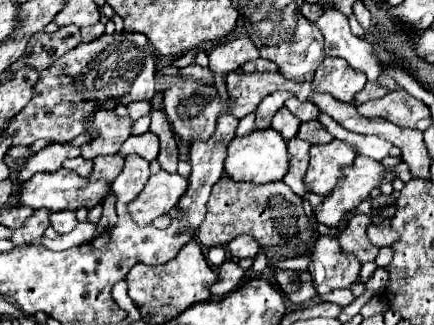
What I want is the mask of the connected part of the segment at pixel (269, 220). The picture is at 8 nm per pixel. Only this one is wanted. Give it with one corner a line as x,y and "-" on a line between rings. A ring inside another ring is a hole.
223,176
211,190
211,198
207,202
207,216
197,230
197,240
205,248
225,246
229,240
243,232
253,236
263,252
281,248
311,250
317,238
311,218
303,210
303,198
297,196
281,180
255,186
249,182
233,182
233,178

